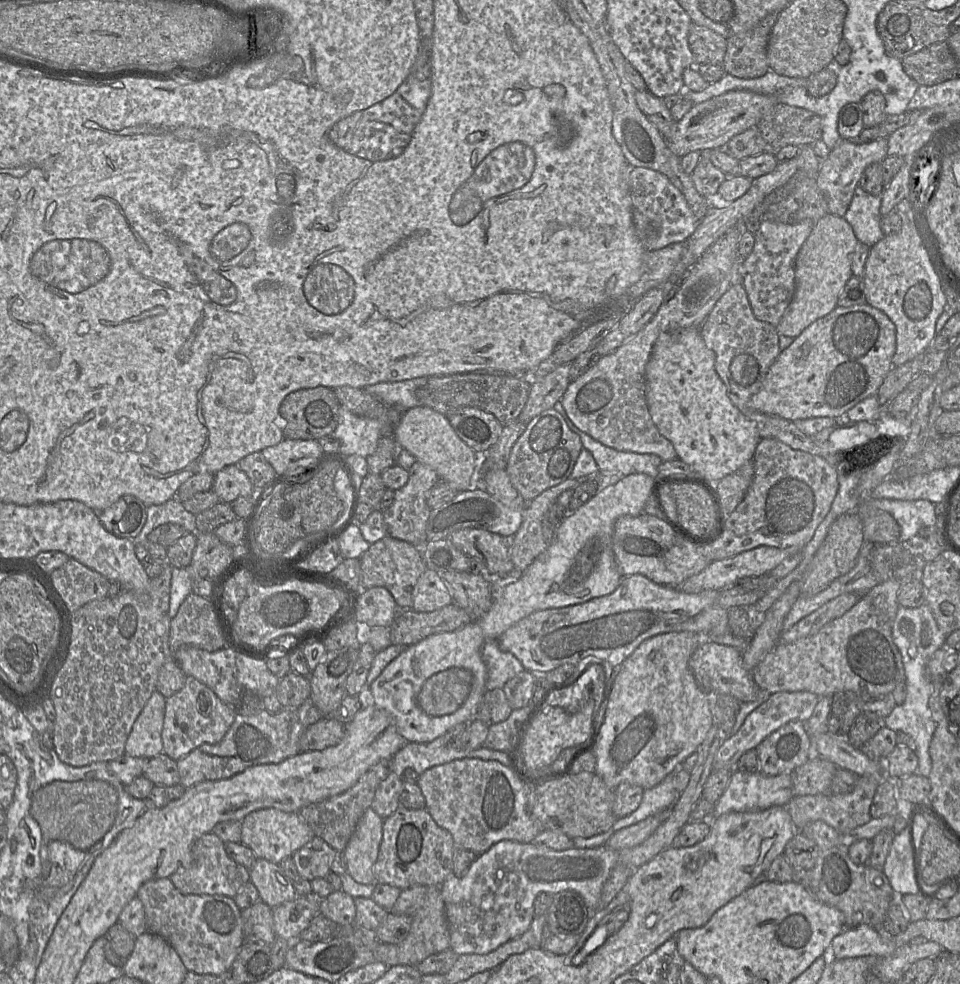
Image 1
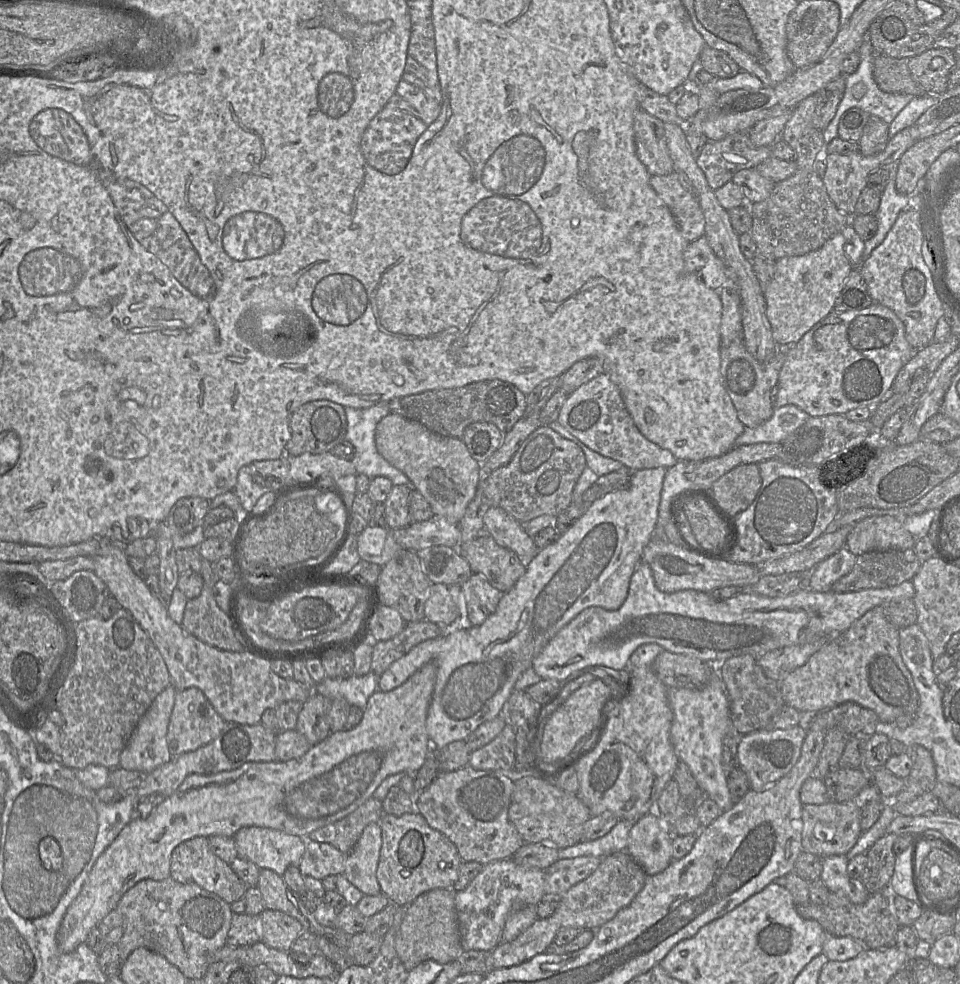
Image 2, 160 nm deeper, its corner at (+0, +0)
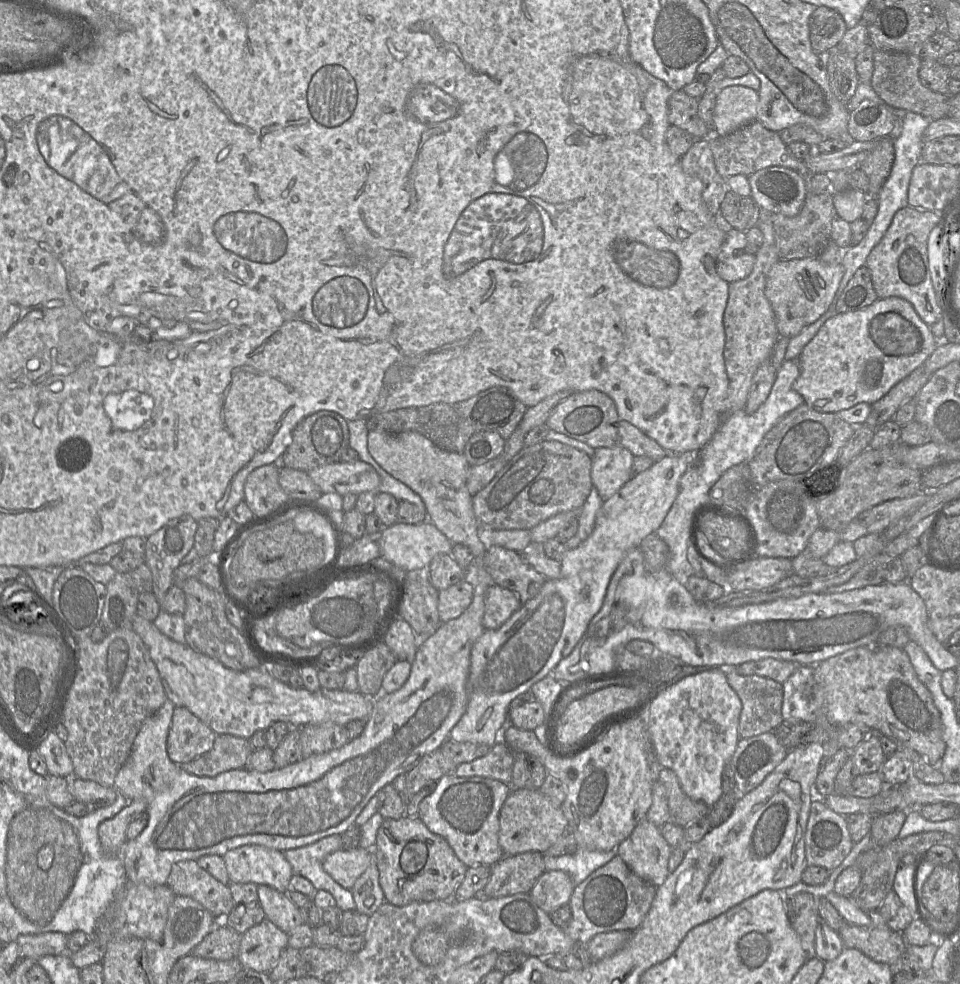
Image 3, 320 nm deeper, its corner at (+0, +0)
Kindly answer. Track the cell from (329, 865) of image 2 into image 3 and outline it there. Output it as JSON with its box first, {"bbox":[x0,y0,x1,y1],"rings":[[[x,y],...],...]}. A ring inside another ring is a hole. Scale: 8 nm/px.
{"bbox":[324,848,374,890],"rings":[[[343,848],[325,857],[324,871],[345,889],[351,890],[356,880],[374,861],[373,850]]]}

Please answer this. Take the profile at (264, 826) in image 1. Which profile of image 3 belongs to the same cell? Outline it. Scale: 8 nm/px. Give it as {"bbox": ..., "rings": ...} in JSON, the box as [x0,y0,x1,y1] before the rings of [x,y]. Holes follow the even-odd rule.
{"bbox":[224,845,293,892],"rings":[[[245,845],[224,855],[230,882],[267,885],[278,892],[289,889],[293,869],[283,852],[261,845]]]}

